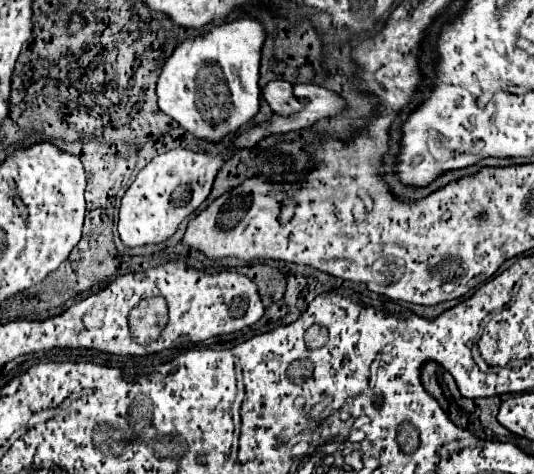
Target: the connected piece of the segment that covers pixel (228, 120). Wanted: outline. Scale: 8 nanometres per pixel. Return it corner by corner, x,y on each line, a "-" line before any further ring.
238,17
212,31
180,43
162,67
158,107
188,133
208,143
238,133
260,111
260,49
264,27
252,17

